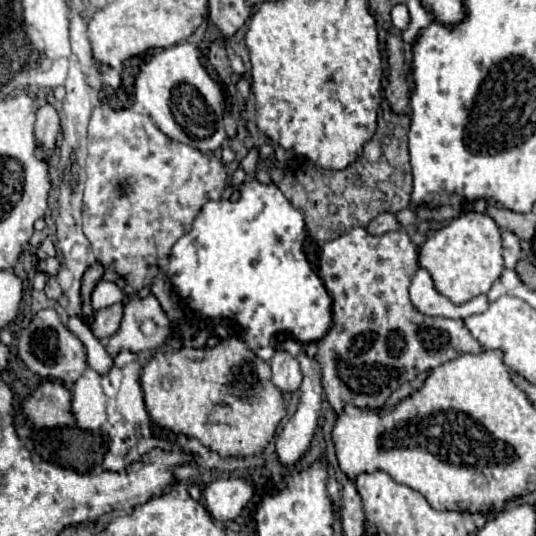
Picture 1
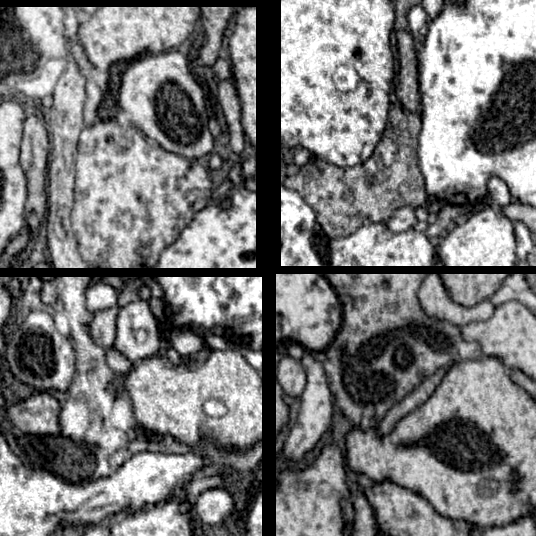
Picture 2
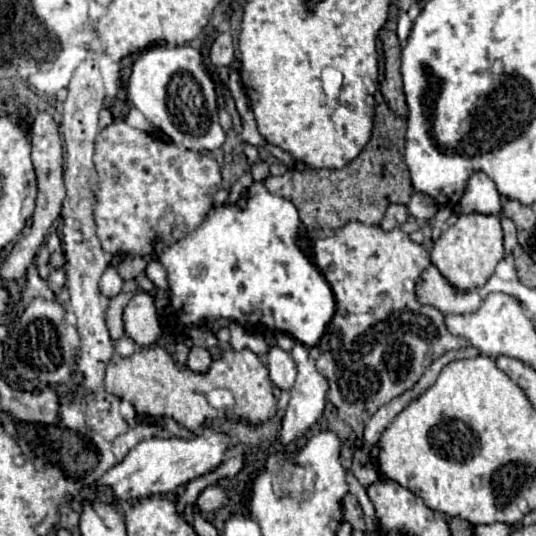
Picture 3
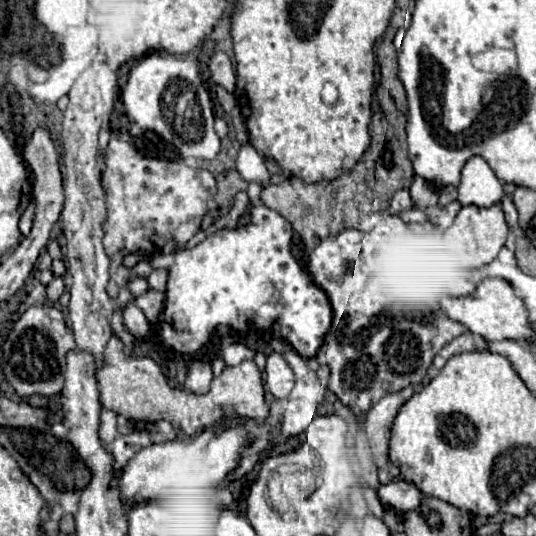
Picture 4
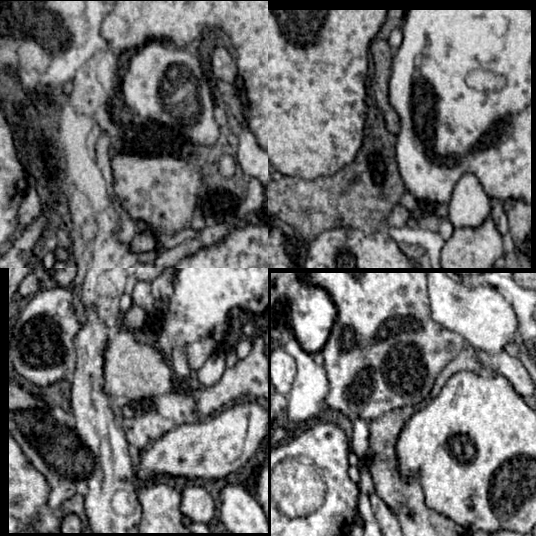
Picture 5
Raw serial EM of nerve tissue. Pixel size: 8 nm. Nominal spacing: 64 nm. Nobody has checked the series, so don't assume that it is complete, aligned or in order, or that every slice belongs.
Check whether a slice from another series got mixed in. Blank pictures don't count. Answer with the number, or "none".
none

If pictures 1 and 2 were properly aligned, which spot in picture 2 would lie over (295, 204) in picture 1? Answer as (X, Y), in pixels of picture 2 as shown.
(308, 202)

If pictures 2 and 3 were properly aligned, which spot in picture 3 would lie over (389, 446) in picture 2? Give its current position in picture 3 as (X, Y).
(381, 440)

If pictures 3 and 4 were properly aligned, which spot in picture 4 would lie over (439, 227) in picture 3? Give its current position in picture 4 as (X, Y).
(441, 217)

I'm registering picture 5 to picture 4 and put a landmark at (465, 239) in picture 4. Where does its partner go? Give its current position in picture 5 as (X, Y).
(458, 259)

